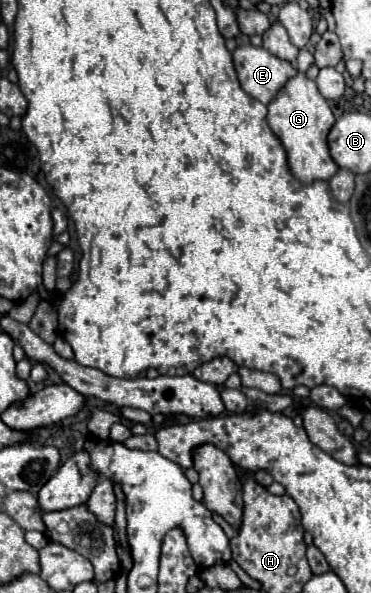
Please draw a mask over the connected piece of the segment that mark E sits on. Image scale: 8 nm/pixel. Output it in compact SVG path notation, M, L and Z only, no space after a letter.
M239 45L233 51L233 63L241 89L263 105L267 105L285 81L297 73L291 63L253 45Z

